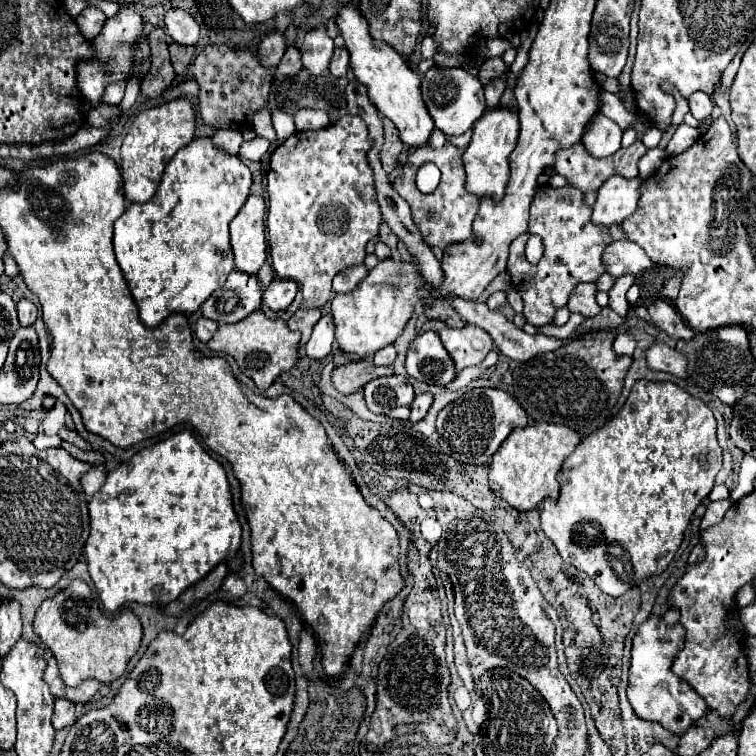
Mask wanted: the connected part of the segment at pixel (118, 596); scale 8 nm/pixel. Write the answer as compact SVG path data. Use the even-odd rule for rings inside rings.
M191 430L177 432L159 444L143 448L119 468L107 472L103 486L89 502L89 526L91 534L85 542L87 566L99 598L109 612L119 610L125 602L173 602L185 588L225 562L229 552L235 554L241 544L241 526L233 510L225 470L195 442Z

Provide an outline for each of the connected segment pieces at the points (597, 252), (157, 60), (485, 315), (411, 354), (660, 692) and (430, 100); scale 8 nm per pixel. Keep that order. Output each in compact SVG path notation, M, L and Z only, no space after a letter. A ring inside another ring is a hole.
M539 186L533 204L531 204L531 222L529 232L521 234L511 242L507 272L511 276L513 288L523 298L523 316L533 326L545 326L553 322L555 310L567 304L571 290L579 282L595 282L603 270L603 250L611 244L609 228L595 226L591 222L591 206L585 204L583 194L579 190L553 188L553 186ZM529 234L537 234L543 240L543 256L537 264L529 264L525 258L525 244Z
M153 28L147 34L149 46L151 46L151 54L153 54L153 64L149 74L143 80L140 92L145 94L147 98L153 99L161 96L175 80L175 70L171 66L169 60L169 50L167 50L167 38L165 38L165 30L163 28Z
M451 298L449 300L451 302L451 306L463 316L463 320L467 322L467 324L473 324L473 326L479 326L479 328L483 328L485 332L489 332L491 334L491 338L493 338L493 342L499 346L499 350L501 350L501 354L503 356L507 356L507 358L511 358L511 360L515 360L515 362L527 362L529 358L533 358L533 356L537 356L537 354L543 354L543 352L551 352L551 350L557 350L559 346L563 346L563 344L567 344L567 342L571 342L571 340L559 340L559 338L549 338L549 336L543 336L543 334L535 334L535 336L529 336L529 334L525 334L521 328L517 328L511 320L507 320L501 312L497 312L497 310L491 310L491 308L487 308L485 304L481 304L481 302L475 302L475 300L471 300L471 302L467 302L467 300L461 300L461 298Z
M423 332L411 342L405 366L411 378L437 386L445 386L457 376L455 364L451 364L451 356L447 356L437 332Z
M651 614L635 632L633 636L633 648L631 648L631 664L629 664L629 686L627 686L627 698L633 708L633 712L641 720L657 722L665 730L673 734L683 734L691 726L697 724L699 718L709 714L709 706L671 670L671 662L675 660L675 654L683 648L683 626L667 626L663 622L663 616Z
M433 66L425 74L425 78L421 82L421 90L423 90L423 100L427 104L429 114L433 116L435 126L447 136L467 132L487 108L485 96L483 96L483 84L479 82L479 78L473 78L473 74L463 68Z

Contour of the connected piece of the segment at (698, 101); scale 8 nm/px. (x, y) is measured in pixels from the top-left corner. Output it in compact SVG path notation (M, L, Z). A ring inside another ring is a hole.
M695 92L691 98L689 98L689 108L691 108L691 114L701 122L705 120L707 116L711 116L711 110L713 110L713 102L707 94L703 92Z

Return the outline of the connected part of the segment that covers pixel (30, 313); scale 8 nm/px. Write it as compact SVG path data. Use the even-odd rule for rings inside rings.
M21 298L21 300L17 302L17 312L19 312L19 322L21 322L21 326L31 326L31 324L35 322L39 310L37 310L35 302L31 302L31 300L27 300L27 298Z

